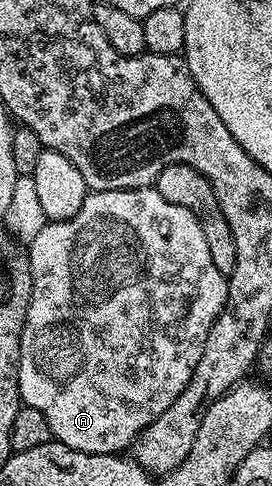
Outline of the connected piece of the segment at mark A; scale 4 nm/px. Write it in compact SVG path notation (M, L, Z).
M154 188L137 190L97 190L88 193L85 204L69 220L48 222L37 232L37 236L29 243L31 256L31 299L27 309L27 319L21 332L21 348L19 349L19 396L22 405L37 408L41 416L49 422L52 439L77 452L90 454L118 454L126 451L139 433L189 384L193 372L197 368L197 360L201 360L201 352L205 352L205 340L209 336L209 328L217 320L227 302L228 275L222 274L213 264L213 256L209 256L209 244L205 244L205 232L201 232L201 224L185 208L177 204L169 204L165 196Z

